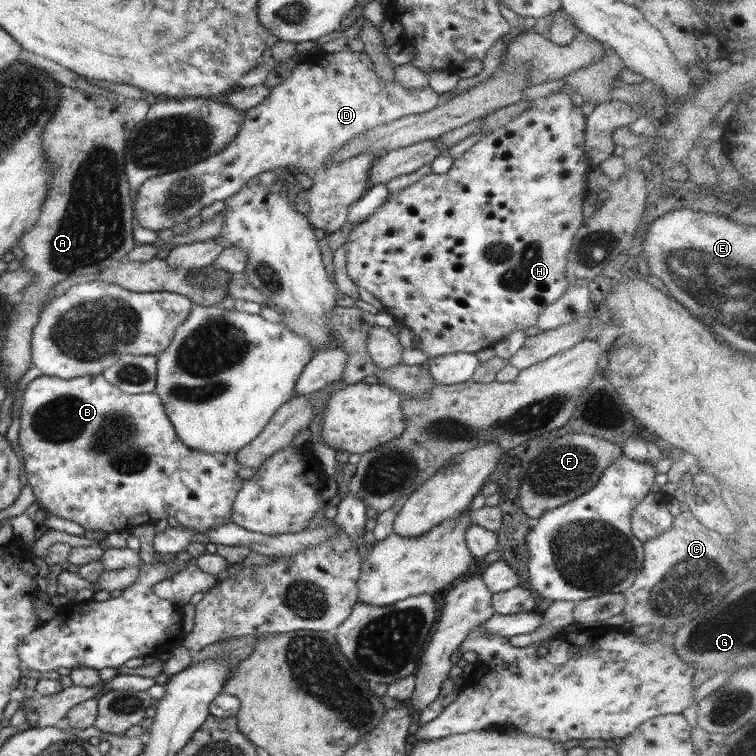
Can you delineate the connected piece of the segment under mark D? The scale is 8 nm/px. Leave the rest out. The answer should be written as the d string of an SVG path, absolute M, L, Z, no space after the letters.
M320 50L308 53L290 77L280 85L270 88L270 95L254 108L243 112L244 123L240 127L238 137L232 140L224 151L202 160L198 164L168 174L154 176L144 182L138 189L136 197L135 224L142 230L158 233L172 229L175 225L189 222L200 209L214 201L226 201L246 185L248 180L277 168L296 168L300 173L312 178L313 185L301 190L297 196L303 198L310 208L306 219L312 227L335 233L346 223L352 202L358 202L368 190L369 171L376 161L377 155L367 153L348 159L342 163L332 163L330 156L344 146L352 138L362 136L382 124L390 124L404 116L424 114L436 108L440 100L432 88L408 89L400 86L395 80L382 84L375 71L375 64L364 52L340 51L327 53Z

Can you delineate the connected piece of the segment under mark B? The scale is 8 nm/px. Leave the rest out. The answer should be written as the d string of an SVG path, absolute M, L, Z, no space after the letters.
M42 375L28 383L20 410L19 445L24 456L23 464L25 464L28 484L32 487L33 494L40 502L43 512L72 520L72 522L78 522L86 531L92 531L96 534L100 532L108 534L125 529L131 530L143 524L155 524L162 518L176 518L178 525L191 528L195 530L197 535L201 535L202 533L205 534L208 529L226 524L231 520L233 500L237 497L241 484L246 481L240 479L236 474L241 468L236 462L236 453L208 453L188 448L178 438L172 422L166 416L164 405L155 391L130 395L122 392L117 386L110 384L102 375L80 376L70 380Z

